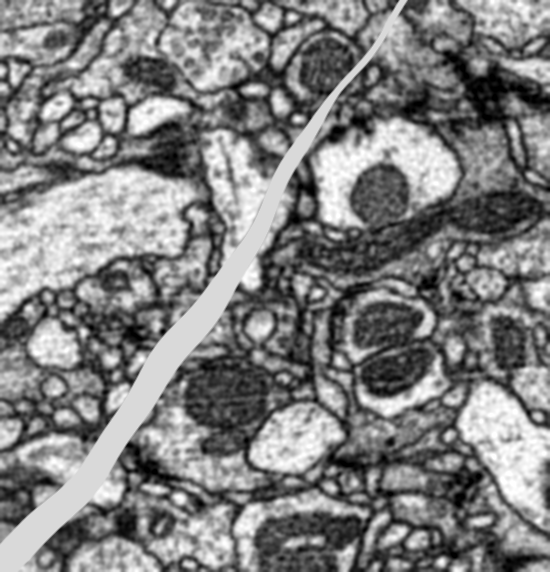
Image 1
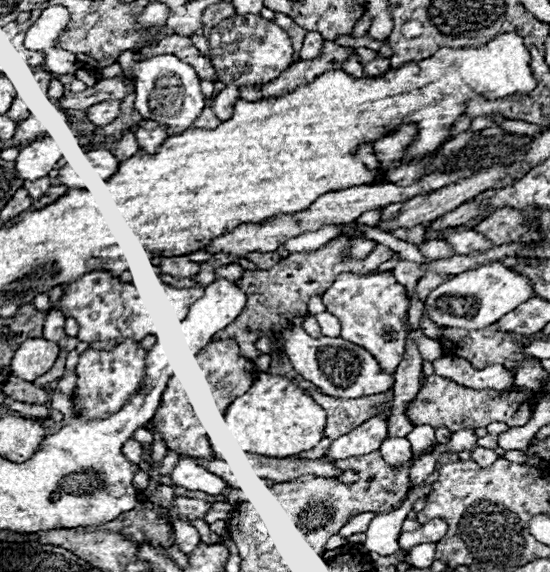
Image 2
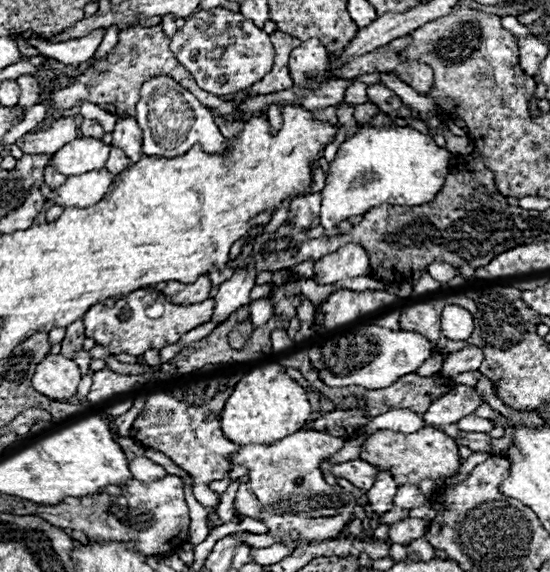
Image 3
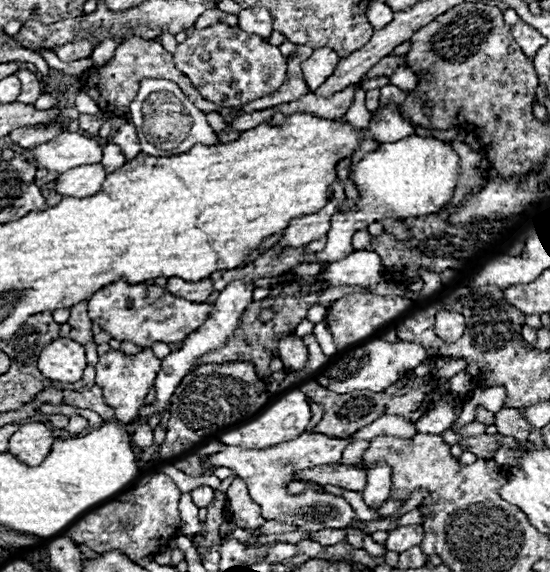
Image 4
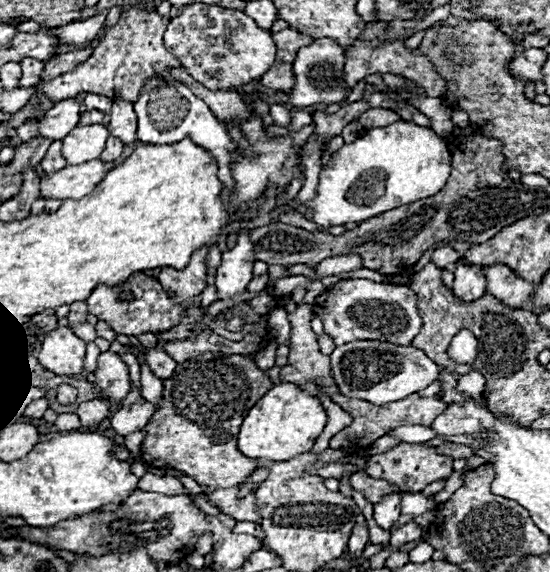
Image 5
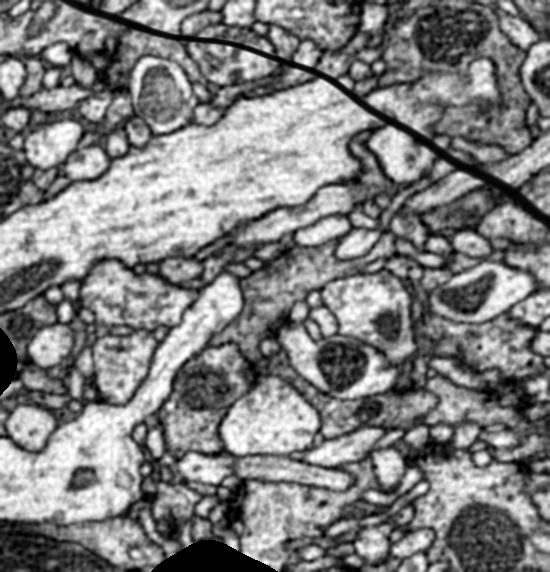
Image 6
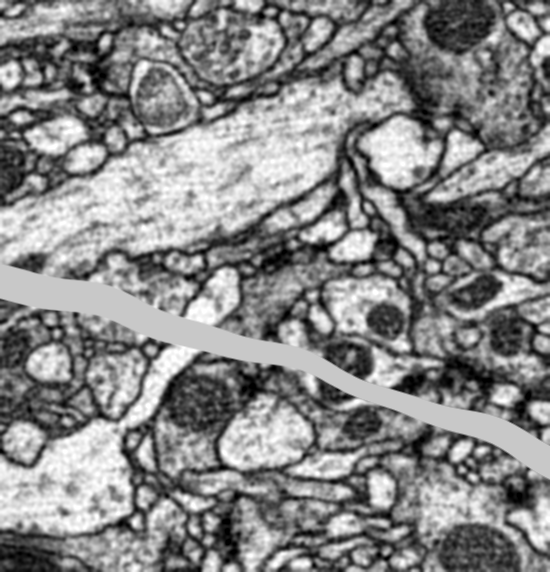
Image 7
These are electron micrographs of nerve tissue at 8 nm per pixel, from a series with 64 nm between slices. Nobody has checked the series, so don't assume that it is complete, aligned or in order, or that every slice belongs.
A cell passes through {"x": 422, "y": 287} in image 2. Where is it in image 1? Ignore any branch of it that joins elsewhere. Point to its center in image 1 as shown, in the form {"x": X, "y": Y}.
{"x": 490, "y": 285}

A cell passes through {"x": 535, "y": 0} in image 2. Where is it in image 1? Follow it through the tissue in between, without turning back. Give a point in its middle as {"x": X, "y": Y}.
{"x": 544, "y": 72}

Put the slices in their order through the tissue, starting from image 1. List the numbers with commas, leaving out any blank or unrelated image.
1, 5, 3, 4, 7, 6, 2

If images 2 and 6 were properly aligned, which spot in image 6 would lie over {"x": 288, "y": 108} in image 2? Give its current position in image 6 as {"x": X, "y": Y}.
{"x": 286, "y": 102}

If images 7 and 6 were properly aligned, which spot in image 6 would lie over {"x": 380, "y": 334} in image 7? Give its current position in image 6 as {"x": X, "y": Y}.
{"x": 381, "y": 333}

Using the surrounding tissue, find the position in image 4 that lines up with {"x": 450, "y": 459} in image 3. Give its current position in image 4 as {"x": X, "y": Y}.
{"x": 442, "y": 463}

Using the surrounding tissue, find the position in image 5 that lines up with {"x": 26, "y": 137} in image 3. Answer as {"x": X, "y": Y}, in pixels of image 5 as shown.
{"x": 27, "y": 124}

